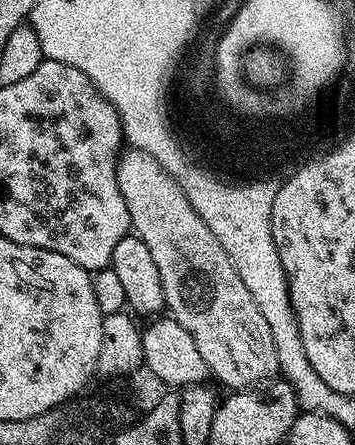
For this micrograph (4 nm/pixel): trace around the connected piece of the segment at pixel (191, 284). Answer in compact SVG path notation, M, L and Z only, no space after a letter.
M134 147L121 153L117 160L116 177L122 196L126 199L133 231L140 240L146 242L154 262L157 263L158 272L162 275L165 307L174 320L190 331L190 336L194 338L202 358L206 361L209 373L233 391L250 390L261 385L258 383L264 380L273 381L279 375L280 363L270 326L251 297L250 290L247 290L246 284L239 277L232 259L222 249L213 231L190 206L189 199L176 180L152 155Z

